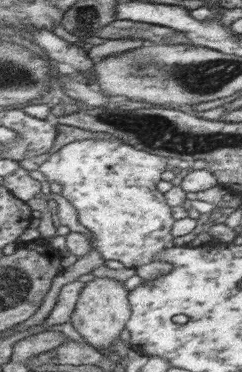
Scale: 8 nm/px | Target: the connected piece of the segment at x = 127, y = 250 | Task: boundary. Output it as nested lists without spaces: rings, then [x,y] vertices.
[[[109,138],[106,140],[83,140],[75,141],[60,147],[58,150],[50,150],[49,158],[43,161],[37,168],[43,175],[44,179],[50,183],[59,183],[61,185],[60,195],[73,205],[78,222],[91,232],[91,239],[95,249],[100,253],[103,261],[113,259],[121,262],[125,268],[135,269],[140,265],[145,265],[154,260],[156,253],[165,248],[173,247],[173,218],[172,206],[167,203],[165,193],[161,193],[161,177],[165,177],[165,169],[169,169],[169,157],[161,157],[159,154],[152,154],[145,150],[135,149],[132,145],[127,145],[120,140]]]

